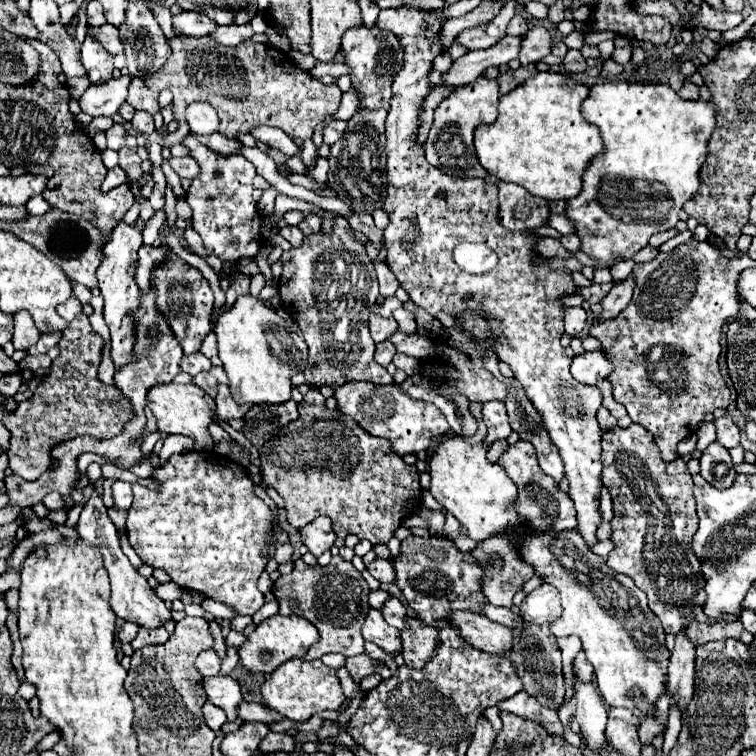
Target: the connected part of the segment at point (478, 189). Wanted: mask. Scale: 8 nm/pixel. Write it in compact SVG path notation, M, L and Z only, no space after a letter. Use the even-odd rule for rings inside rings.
M403 6L403 8L387 8L387 10L381 10L381 16L377 18L377 26L383 28L383 30L391 30L395 36L399 36L401 42L403 42L403 48L405 48L405 66L403 66L403 70L395 76L395 82L393 82L393 98L391 98L391 110L389 110L389 116L387 116L387 130L385 130L385 136L387 136L387 198L385 198L385 202L383 202L383 210L389 214L389 226L385 228L385 246L387 246L387 262L389 262L389 268L391 268L391 272L397 276L397 280L401 282L401 286L409 292L411 300L413 300L419 308L427 310L431 316L437 316L439 312L463 314L463 312L467 312L467 310L473 310L473 312L483 314L483 316L487 318L489 328L491 328L491 332L493 332L493 340L491 340L491 342L495 344L495 346L493 346L493 352L497 354L497 358L499 358L501 362L509 364L509 368L513 370L513 376L521 382L521 386L525 388L529 400L531 400L533 406L539 410L539 414L541 414L541 418L543 418L543 424L545 424L545 428L547 428L547 432L549 432L551 442L559 448L559 454L561 454L563 464L565 464L565 476L567 476L567 480L569 480L569 496L571 496L571 500L575 502L575 510L577 510L577 522L579 522L579 524L577 524L577 532L583 536L585 544L591 548L591 546L595 546L595 544L599 542L599 538L597 538L597 528L599 528L599 524L601 524L601 510L599 510L599 490L601 490L601 428L599 428L599 424L597 424L595 414L597 414L597 410L599 410L599 406L601 406L601 402L603 402L603 396L601 396L601 390L599 390L597 386L581 384L581 382L577 382L577 380L571 376L571 372L569 372L571 358L565 354L565 348L559 344L559 338L563 336L563 304L559 302L559 296L571 294L573 288L575 288L575 284L573 284L573 280L571 280L571 276L569 276L569 270L551 270L547 264L535 266L535 264L531 262L535 238L529 236L529 232L511 232L511 230L505 230L505 228L499 224L499 220L497 220L499 200L497 200L497 186L495 186L495 184L487 184L487 182L481 180L481 178L467 178L467 180L465 180L465 178L447 176L447 174L443 174L439 168L431 166L431 164L425 160L423 146L415 146L415 130L417 130L417 124L419 124L419 102L423 100L423 94L427 94L427 90L431 88L431 82L427 80L427 74L429 74L429 70L431 70L433 58L441 52L441 44L439 44L441 18L439 18L435 12L425 12L425 10L417 10L417 8L407 8L407 6ZM439 190L445 190L447 196L445 196L445 198L437 198ZM461 242L485 242L485 244L499 256L499 264L497 264L491 272L487 272L487 274L473 274L473 276L471 276L471 274L463 272L463 270L455 264L455 260L453 260L453 248L455 248L457 244L461 244Z

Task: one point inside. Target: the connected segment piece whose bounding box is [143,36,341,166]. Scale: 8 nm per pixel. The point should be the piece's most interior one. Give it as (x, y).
(250, 85)

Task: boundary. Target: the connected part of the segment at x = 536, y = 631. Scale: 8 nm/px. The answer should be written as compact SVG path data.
M524 619L513 624L513 648L505 652L505 656L515 666L519 680L523 682L523 690L537 698L541 706L559 710L565 700L565 686L563 686L563 664L561 664L561 650L555 642L555 636L549 636L550 624L537 625L528 623Z

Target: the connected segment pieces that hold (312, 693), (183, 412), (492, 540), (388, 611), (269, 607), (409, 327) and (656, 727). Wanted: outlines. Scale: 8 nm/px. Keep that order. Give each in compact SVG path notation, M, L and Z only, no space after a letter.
M291 658L289 662L283 662L275 672L271 672L269 680L261 684L261 696L269 708L299 722L321 710L337 710L345 702L335 670L325 666L321 660L305 662L301 658Z
M175 382L157 384L147 392L147 406L155 414L157 426L161 432L185 434L195 440L197 450L213 450L213 442L207 432L207 426L213 422L215 400L199 386L195 386L193 382L191 384L175 384Z
M493 534L483 542L477 542L477 548L471 552L471 556L479 566L483 566L481 590L487 602L491 602L493 606L511 606L513 596L521 590L521 584L535 574L535 570L523 562L521 554L517 552L515 540L509 534Z
M389 596L389 598L385 600L381 612L383 612L383 618L385 618L391 626L403 628L403 614L407 614L407 610L405 610L405 606L403 606L403 602L401 602L399 598Z
M269 590L267 594L265 594L265 604L253 614L253 624L257 626L257 624L261 624L263 620L267 620L269 616L273 616L273 614L277 614L277 610L279 610L279 606L277 606L277 598L273 596L273 592Z
M397 308L397 310L393 312L393 316L397 318L399 331L405 332L405 334L408 335L417 332L416 320L413 318L413 314L411 314L409 310L405 310L405 308Z
M655 706L647 712L647 718L645 718L645 720L643 720L643 724L639 726L639 742L641 742L643 746L651 744L653 736L657 736L659 732L663 732L663 730L665 730L659 722L655 722L655 720L653 720L653 712L655 712Z

